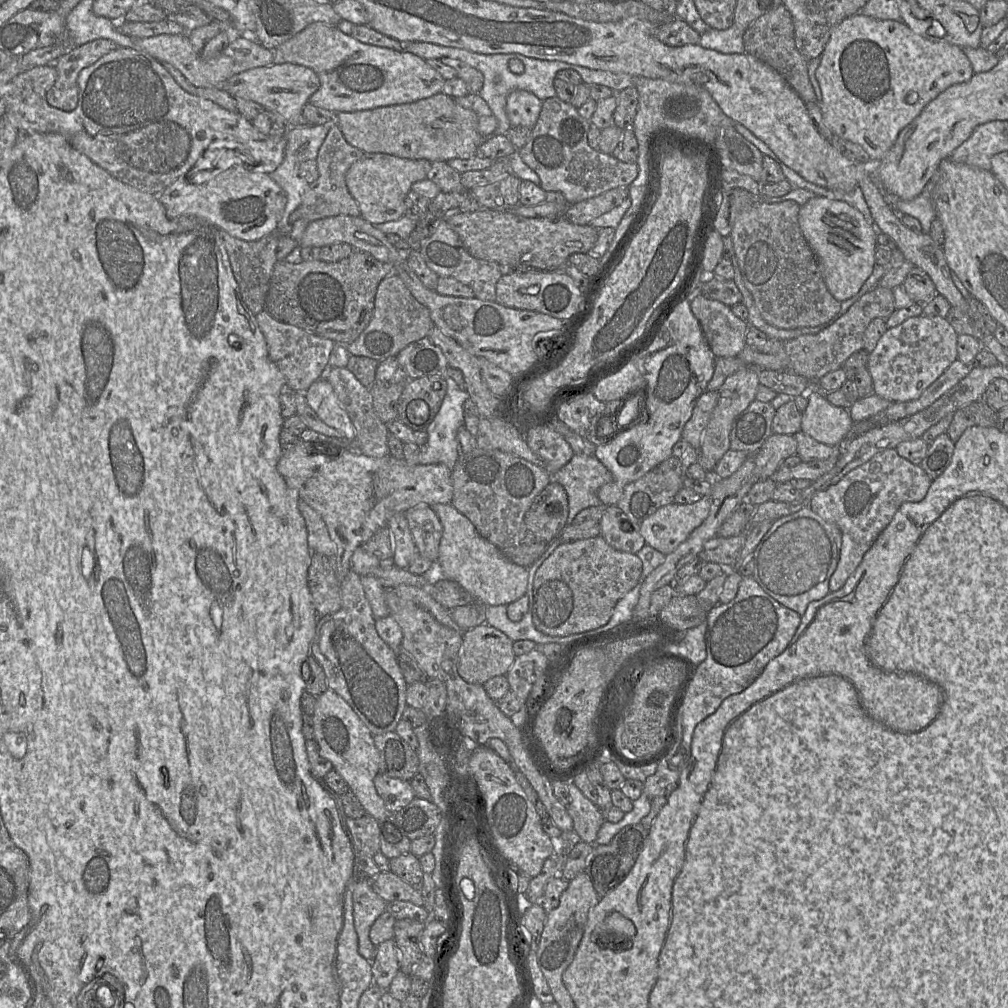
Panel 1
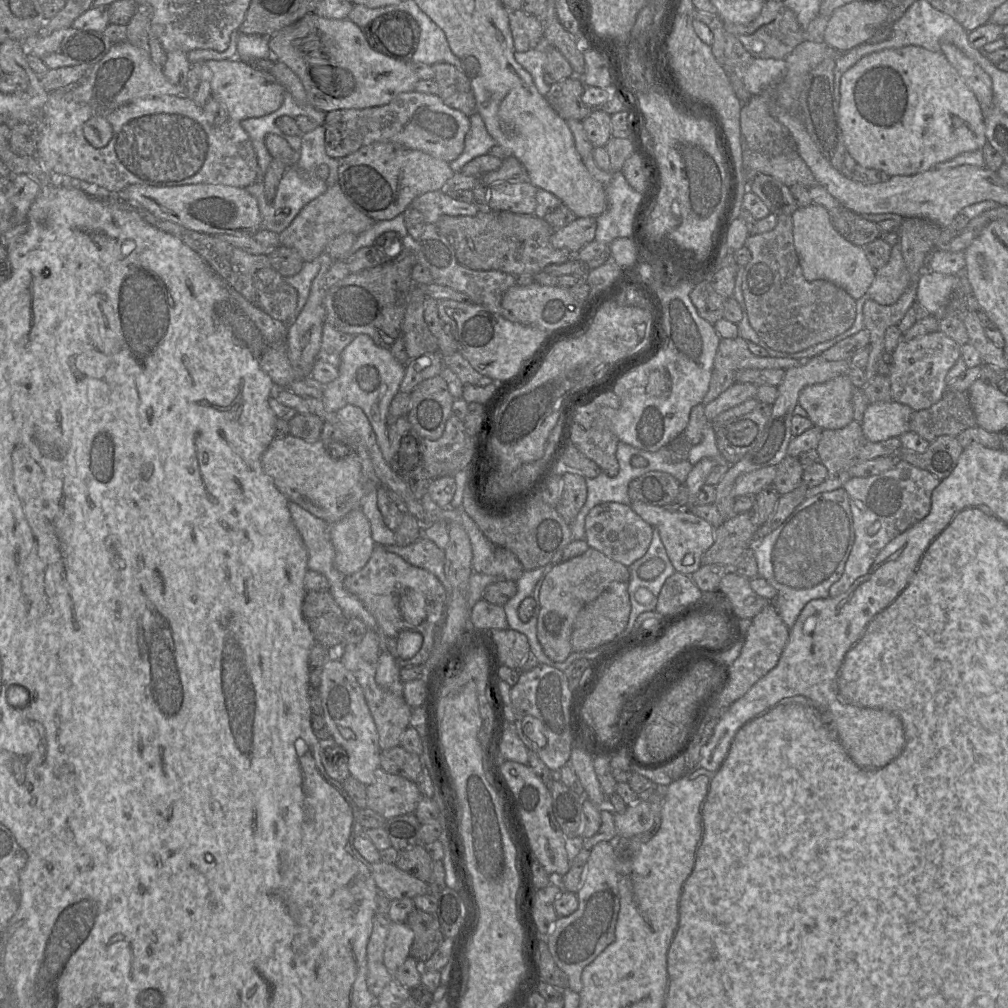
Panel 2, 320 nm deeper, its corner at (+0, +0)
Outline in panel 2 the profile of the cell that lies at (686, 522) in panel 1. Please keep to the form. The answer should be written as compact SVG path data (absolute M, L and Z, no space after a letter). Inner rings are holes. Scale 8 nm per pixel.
M640 501L631 502L630 506L645 522L658 530L668 557L677 572L692 575L702 566L702 555L713 545L715 540L716 528L709 522L688 509L672 509L648 505Z

